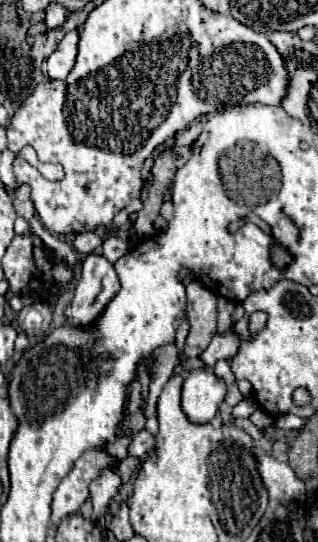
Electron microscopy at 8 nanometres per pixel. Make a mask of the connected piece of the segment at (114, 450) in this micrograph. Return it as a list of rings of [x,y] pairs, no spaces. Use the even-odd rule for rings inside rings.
[[[119,435],[115,441],[109,441],[103,449],[107,455],[111,455],[113,459],[125,459],[127,457],[127,445],[129,445],[131,437],[125,437],[125,435]]]

